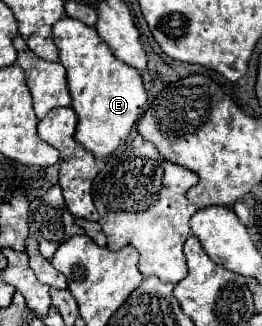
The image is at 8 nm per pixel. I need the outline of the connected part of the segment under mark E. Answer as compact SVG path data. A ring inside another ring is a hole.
M62 18L54 24L54 42L60 52L60 64L66 68L68 88L72 94L72 108L78 116L76 140L96 158L110 156L132 132L136 120L144 114L146 92L138 70L114 58L112 50L102 42L96 28L84 22Z

